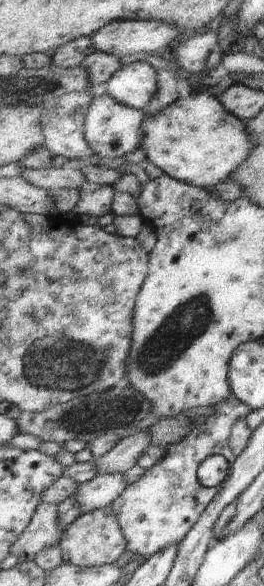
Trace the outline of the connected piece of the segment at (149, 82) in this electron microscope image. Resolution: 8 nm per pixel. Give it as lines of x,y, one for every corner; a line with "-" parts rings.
146,61
122,66
107,81
107,93
120,103
146,111
160,90
159,71

